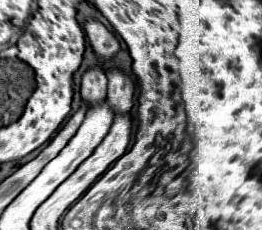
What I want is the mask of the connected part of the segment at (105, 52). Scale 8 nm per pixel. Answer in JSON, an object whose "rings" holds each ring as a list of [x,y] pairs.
{"rings":[[[88,18],[84,22],[84,32],[86,32],[86,36],[88,36],[88,40],[90,40],[90,44],[92,44],[98,58],[110,60],[118,52],[118,48],[120,48],[118,38],[100,20]]]}

